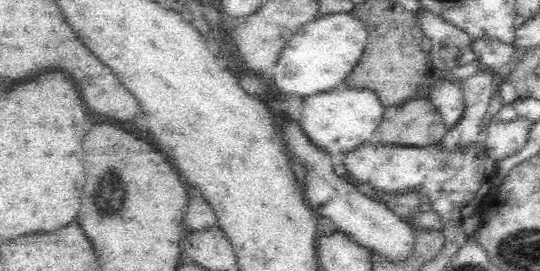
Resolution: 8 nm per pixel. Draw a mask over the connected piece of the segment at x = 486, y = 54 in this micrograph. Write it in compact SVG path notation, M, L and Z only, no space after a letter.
M477 38L474 39L474 47L481 53L479 68L487 68L501 74L503 68L507 73L518 62L521 56L513 56L513 47L502 41L502 38Z

